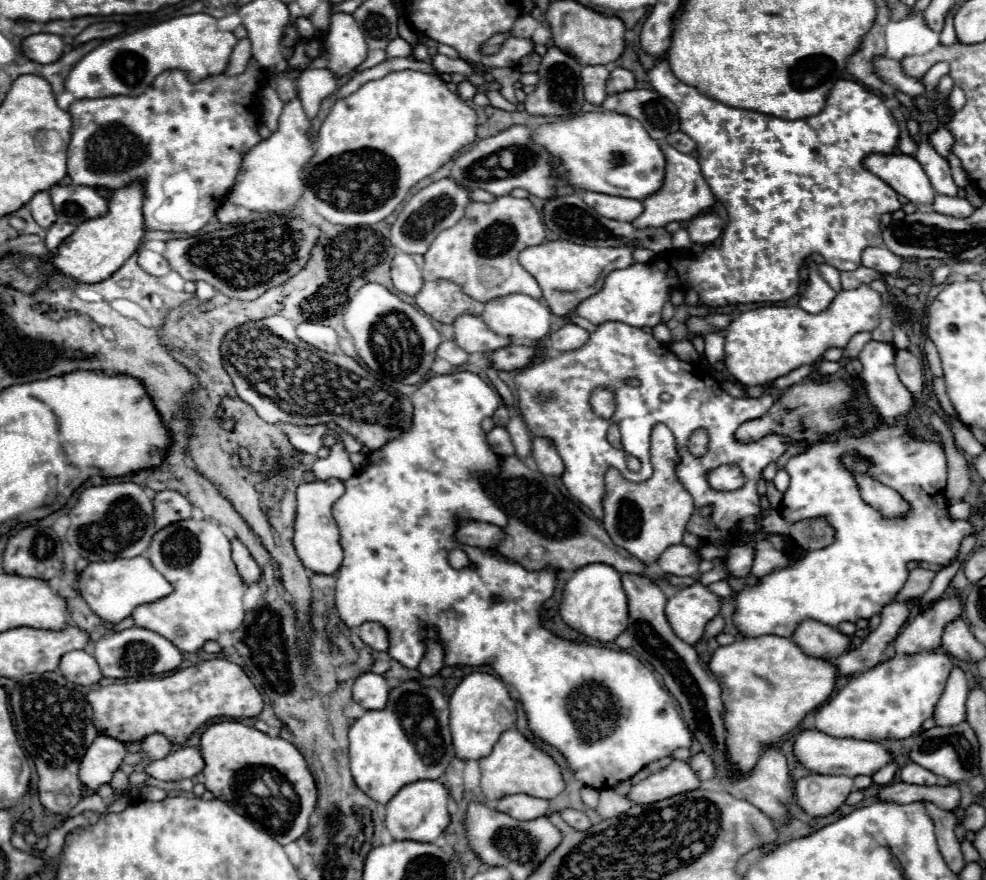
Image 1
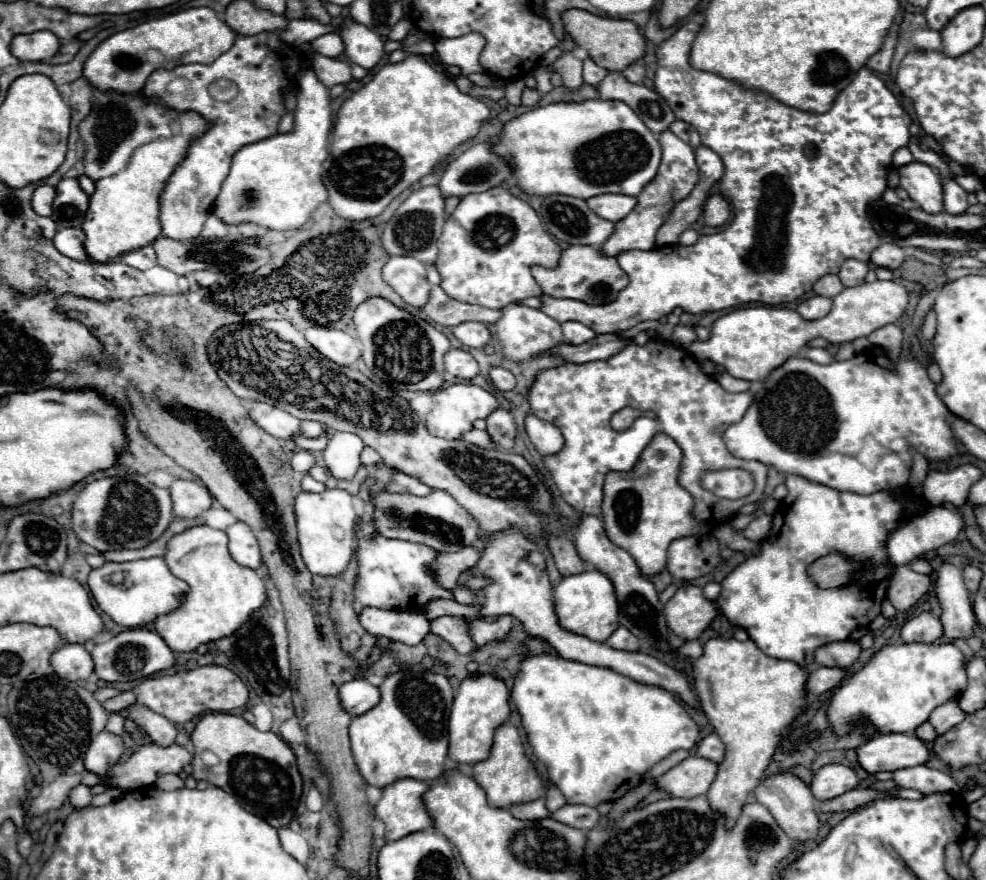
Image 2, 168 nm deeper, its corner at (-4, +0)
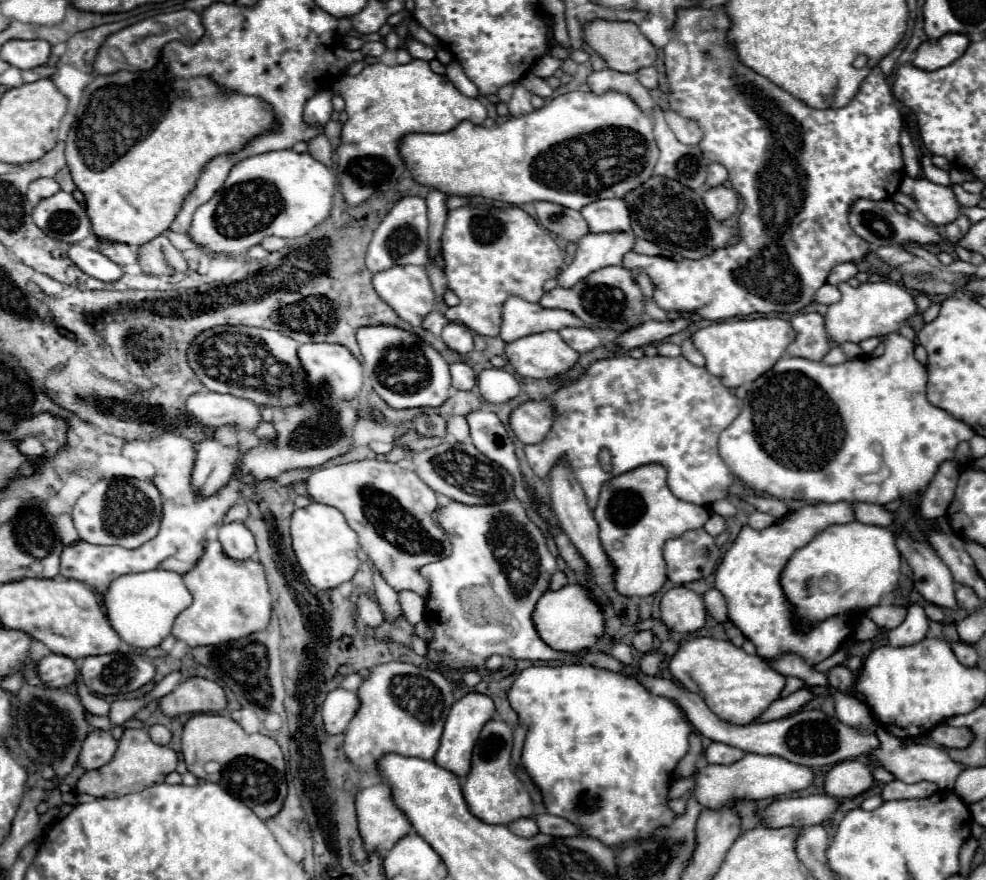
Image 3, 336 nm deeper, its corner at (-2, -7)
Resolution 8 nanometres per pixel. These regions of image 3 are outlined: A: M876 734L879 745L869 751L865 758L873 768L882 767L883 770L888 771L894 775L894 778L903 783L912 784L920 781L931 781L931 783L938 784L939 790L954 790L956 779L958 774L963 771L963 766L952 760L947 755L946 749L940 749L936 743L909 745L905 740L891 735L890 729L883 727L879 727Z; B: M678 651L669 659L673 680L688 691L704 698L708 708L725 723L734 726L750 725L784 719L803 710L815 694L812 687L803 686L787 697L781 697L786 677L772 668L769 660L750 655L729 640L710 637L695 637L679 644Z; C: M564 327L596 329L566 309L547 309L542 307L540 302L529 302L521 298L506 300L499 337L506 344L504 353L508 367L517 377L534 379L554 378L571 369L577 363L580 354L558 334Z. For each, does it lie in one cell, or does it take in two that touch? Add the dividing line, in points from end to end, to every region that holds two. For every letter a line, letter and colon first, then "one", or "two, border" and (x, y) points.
A: one
B: two, border (781, 697), (757, 719), (758, 721)
C: two, border (557, 332), (551, 329), (532, 332), (505, 343)

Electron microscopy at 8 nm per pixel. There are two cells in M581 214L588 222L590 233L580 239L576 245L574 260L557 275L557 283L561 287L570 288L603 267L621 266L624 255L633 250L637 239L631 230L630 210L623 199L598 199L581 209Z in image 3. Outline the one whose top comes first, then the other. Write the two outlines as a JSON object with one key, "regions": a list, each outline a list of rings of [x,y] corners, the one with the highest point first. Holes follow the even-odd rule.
{"regions":[[[[598,199],[581,209],[591,233],[630,231],[630,210],[623,199]]],[[[630,231],[589,233],[576,245],[574,260],[557,275],[561,287],[570,288],[593,271],[621,266],[624,255],[633,250],[637,237]]]]}

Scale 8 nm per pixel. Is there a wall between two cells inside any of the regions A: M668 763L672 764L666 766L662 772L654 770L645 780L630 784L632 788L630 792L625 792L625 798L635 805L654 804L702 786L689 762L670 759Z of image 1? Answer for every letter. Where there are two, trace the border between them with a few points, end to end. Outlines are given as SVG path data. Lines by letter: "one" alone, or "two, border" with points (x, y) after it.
A: one

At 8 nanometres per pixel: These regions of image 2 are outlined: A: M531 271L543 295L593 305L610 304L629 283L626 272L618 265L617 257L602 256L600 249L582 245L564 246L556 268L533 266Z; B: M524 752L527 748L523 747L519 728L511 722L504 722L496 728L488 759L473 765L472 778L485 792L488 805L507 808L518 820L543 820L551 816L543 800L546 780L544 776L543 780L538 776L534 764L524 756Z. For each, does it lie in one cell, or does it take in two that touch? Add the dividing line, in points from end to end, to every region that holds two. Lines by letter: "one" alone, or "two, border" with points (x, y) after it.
A: one
B: two, border (542, 798), (538, 797), (532, 801), (513, 804), (507, 808)

